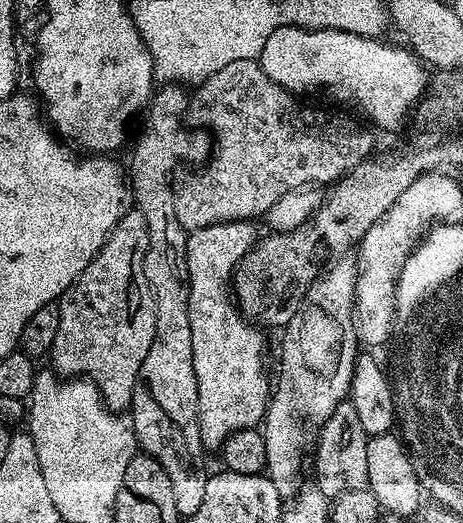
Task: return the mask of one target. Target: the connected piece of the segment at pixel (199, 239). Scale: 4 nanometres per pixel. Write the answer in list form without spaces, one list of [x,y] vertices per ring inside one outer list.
[[[229,220],[225,224],[216,224],[200,228],[188,233],[185,238],[187,246],[187,270],[189,271],[189,313],[191,314],[191,350],[193,351],[193,365],[195,366],[195,378],[197,379],[197,421],[199,422],[199,434],[206,450],[220,450],[229,436],[237,431],[256,429],[265,419],[265,409],[268,408],[271,399],[271,383],[269,376],[265,373],[265,340],[261,332],[256,328],[256,323],[250,322],[242,316],[241,309],[237,307],[234,297],[231,295],[230,284],[233,272],[238,262],[252,250],[259,239],[259,232],[252,228],[253,224],[248,220]]]

